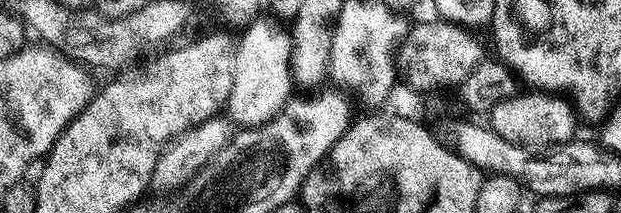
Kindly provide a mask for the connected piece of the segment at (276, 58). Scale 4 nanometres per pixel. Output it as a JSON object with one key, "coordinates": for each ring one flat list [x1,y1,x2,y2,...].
{"coordinates":[[255,19,241,32,240,40,236,45,236,72,232,78,232,95,228,102,229,120,235,121,238,127,253,127,262,125,266,121,270,121,283,107,287,101,291,100,292,78,290,76,290,47,292,37,289,32,286,33,280,29,273,20,262,21]]}

